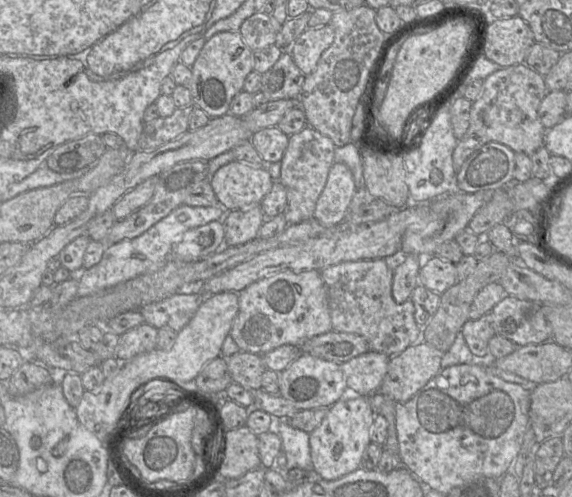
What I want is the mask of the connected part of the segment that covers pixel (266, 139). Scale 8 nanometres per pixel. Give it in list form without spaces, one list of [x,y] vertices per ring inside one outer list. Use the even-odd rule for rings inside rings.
[[[277,126],[265,127],[251,135],[251,142],[265,162],[280,162],[288,145],[289,136]]]

